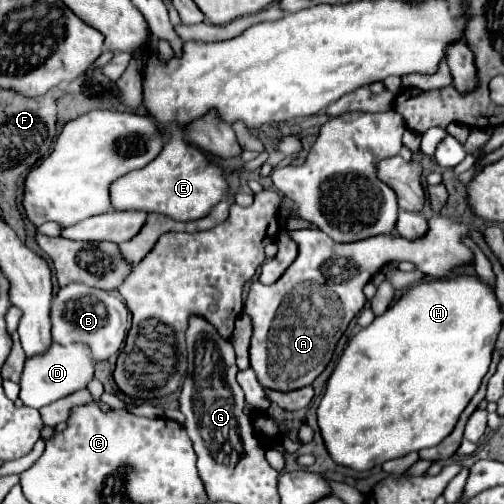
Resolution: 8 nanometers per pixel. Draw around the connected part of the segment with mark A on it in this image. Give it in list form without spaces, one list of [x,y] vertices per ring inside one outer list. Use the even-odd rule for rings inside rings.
[[[434,216],[428,226],[428,232],[414,242],[402,236],[382,234],[340,244],[318,228],[288,232],[298,244],[298,258],[272,286],[254,282],[244,304],[244,312],[252,318],[254,326],[250,366],[260,386],[278,392],[310,386],[330,362],[336,342],[344,334],[348,322],[364,308],[366,296],[362,288],[384,264],[408,260],[430,278],[446,278],[452,270],[474,262],[474,252],[462,242],[462,236],[470,236],[474,228],[472,222],[456,216]]]

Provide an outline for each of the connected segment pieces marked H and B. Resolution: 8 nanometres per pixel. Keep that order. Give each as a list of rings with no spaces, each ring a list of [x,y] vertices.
[[[458,276],[458,278],[452,278],[452,280],[426,280],[426,282],[410,286],[410,290],[406,290],[396,300],[396,304],[392,304],[382,316],[376,316],[374,322],[368,328],[360,330],[348,342],[344,354],[340,356],[340,362],[336,364],[336,368],[334,368],[334,372],[332,372],[328,384],[326,384],[326,392],[324,392],[324,398],[320,402],[316,414],[318,414],[320,434],[322,434],[322,440],[324,440],[324,446],[326,446],[328,454],[330,454],[330,458],[340,466],[348,466],[348,468],[352,468],[356,472],[364,472],[364,470],[374,468],[376,464],[386,462],[386,460],[400,458],[404,454],[418,452],[422,448],[430,448],[430,446],[436,446],[438,442],[442,442],[442,438],[446,438],[450,434],[450,430],[456,426],[458,416],[468,406],[468,402],[476,394],[484,374],[488,372],[490,356],[492,356],[494,342],[496,342],[496,336],[498,336],[500,328],[502,328],[500,302],[496,300],[494,290],[476,276]]]
[[[68,284],[52,300],[52,336],[58,342],[86,342],[94,354],[94,360],[108,360],[116,354],[128,334],[128,306],[126,302],[106,290],[90,288],[86,284]]]

